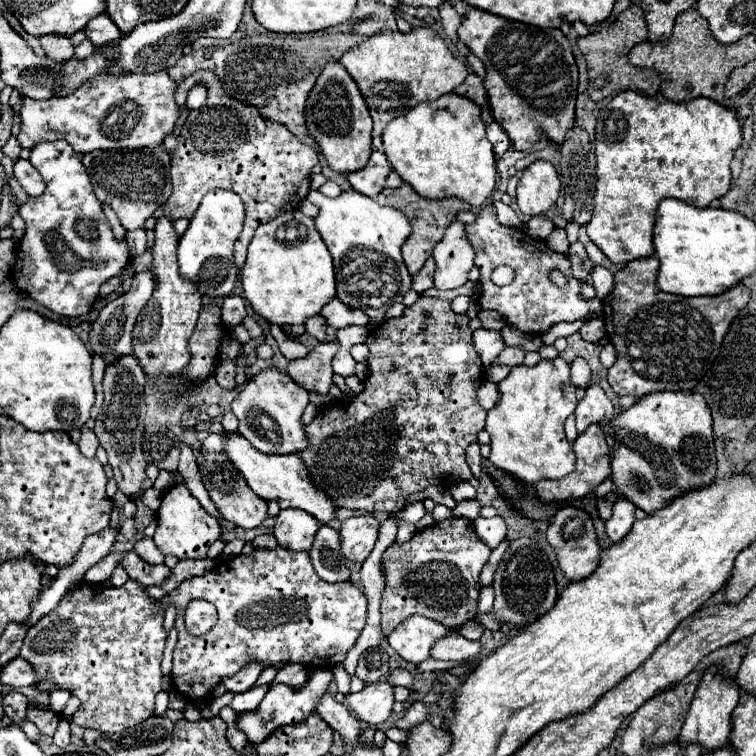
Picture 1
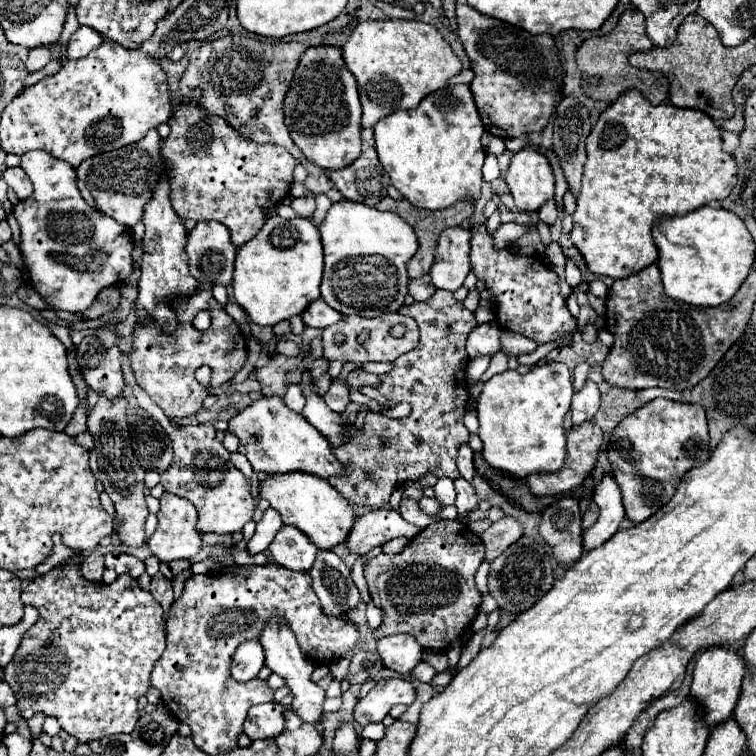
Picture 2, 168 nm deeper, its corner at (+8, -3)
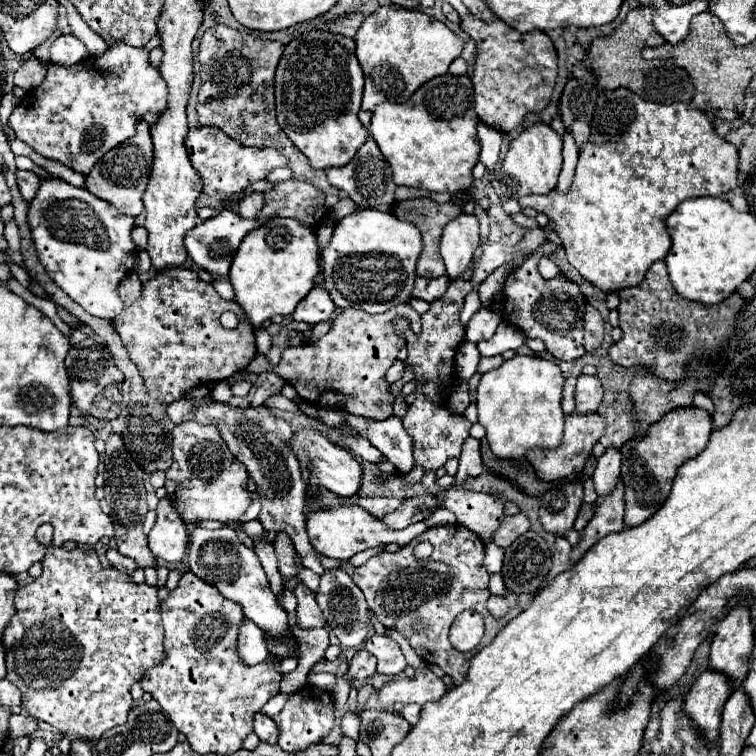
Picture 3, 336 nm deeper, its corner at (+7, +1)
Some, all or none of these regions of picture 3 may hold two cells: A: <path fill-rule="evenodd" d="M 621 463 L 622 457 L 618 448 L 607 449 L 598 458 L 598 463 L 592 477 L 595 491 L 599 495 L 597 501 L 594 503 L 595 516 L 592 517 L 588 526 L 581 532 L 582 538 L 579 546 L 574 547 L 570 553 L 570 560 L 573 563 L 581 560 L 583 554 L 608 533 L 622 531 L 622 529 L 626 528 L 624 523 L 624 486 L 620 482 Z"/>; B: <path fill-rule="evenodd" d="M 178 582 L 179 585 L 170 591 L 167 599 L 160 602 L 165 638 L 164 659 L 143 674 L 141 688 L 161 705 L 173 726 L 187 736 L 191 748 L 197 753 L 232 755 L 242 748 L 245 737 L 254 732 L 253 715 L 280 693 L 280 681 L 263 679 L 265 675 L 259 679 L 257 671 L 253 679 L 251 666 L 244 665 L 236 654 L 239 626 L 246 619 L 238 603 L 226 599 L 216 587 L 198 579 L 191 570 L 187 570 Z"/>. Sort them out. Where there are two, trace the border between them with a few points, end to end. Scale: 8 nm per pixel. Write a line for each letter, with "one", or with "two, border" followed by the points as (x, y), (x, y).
A: two, border (620, 482), (610, 493), (598, 498)
B: one

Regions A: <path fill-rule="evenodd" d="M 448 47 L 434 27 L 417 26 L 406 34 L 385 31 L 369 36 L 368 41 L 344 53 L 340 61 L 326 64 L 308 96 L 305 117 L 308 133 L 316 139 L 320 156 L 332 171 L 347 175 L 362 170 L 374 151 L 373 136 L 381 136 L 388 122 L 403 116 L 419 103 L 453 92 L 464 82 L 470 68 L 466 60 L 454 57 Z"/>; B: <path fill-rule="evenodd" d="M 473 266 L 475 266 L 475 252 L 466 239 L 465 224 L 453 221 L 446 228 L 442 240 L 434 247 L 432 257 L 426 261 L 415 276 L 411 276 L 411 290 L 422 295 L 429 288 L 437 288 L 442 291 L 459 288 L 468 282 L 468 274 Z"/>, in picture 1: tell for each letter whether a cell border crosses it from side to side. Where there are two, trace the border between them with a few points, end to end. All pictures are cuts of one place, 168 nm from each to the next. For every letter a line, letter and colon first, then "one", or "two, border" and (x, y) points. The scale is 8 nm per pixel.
A: two, border (339, 61), (345, 71), (355, 81), (364, 100), (372, 121), (373, 135)
B: two, border (432, 256), (434, 261), (433, 287)

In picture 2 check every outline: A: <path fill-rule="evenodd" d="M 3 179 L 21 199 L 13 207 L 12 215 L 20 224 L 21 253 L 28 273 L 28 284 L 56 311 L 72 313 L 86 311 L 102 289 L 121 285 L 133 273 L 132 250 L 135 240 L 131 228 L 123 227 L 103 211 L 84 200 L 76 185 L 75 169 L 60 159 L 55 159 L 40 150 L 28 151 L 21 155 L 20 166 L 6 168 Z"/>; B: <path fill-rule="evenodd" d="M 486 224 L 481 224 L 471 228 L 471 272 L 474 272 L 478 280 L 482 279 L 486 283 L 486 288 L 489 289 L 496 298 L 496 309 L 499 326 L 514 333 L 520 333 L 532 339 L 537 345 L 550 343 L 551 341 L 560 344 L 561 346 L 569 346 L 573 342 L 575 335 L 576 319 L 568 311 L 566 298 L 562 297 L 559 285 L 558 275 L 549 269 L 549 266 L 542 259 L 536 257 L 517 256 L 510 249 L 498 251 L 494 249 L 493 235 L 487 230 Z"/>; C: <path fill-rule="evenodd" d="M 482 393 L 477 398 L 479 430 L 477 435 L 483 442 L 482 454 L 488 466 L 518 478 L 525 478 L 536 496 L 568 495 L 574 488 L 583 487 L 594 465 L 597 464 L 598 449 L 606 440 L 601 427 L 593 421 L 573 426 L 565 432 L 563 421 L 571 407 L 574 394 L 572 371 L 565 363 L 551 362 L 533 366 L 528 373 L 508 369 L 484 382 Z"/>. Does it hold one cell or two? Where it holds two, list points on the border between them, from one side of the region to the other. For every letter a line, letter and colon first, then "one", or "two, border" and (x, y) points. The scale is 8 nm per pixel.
A: two, border (18, 166), (27, 174), (32, 184), (32, 192), (21, 200)
B: one
C: two, border (566, 432), (566, 455), (561, 467), (550, 472), (531, 473), (526, 478)

